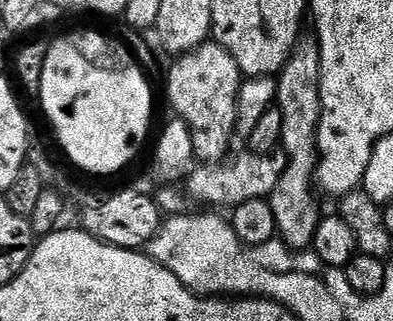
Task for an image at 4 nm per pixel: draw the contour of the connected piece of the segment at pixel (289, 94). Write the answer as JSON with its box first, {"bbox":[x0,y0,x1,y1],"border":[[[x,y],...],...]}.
{"bbox":[269,33,324,252],"border":[[[306,33],[299,38],[276,78],[276,106],[280,109],[280,117],[284,117],[280,149],[287,155],[287,168],[269,201],[272,213],[276,213],[277,238],[294,252],[305,251],[313,244],[318,223],[324,218],[323,212],[318,212],[319,196],[316,194],[318,126],[322,120],[322,50],[313,34]]]}

